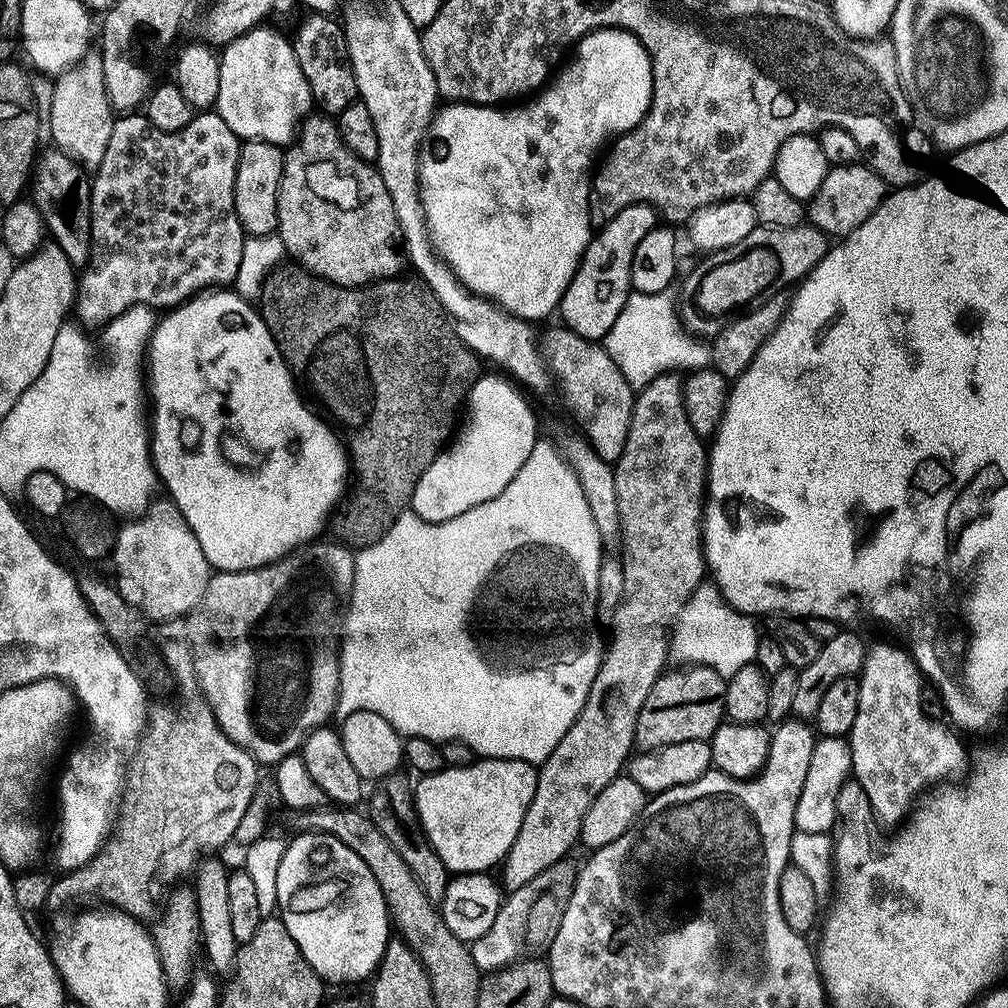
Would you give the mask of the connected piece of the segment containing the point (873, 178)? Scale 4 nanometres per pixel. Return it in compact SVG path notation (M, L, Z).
M855 162L845 167L829 167L822 186L806 208L806 216L815 227L832 238L843 238L853 232L880 205L886 195L882 177L872 171L867 163Z

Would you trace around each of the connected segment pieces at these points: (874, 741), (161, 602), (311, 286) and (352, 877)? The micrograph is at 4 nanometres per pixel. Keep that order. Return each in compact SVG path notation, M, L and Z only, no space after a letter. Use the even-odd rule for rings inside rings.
M876 644L873 648L871 645L864 653L864 666L858 673L858 679L858 718L854 718L854 726L846 737L852 748L851 775L860 783L857 784L859 791L866 794L872 807L872 815L877 821L881 825L899 825L911 813L922 794L927 793L933 786L963 777L970 760L967 755L964 757L964 744L959 740L961 737L947 723L924 715L922 702L926 692L925 689L920 689L922 673L905 649L903 652L892 644Z
M160 499L117 529L110 554L117 572L114 583L123 600L152 622L193 613L208 593L212 577L211 564L181 511L171 499Z
M284 262L273 268L268 273L268 277L264 279L263 284L260 285L258 311L261 318L266 322L274 342L279 346L284 361L301 381L304 379L308 383L309 390L324 403L325 410L323 409L323 411L342 429L342 439L350 457L350 472L354 477L354 483L351 485L350 495L347 497L346 503L339 509L339 512L341 511L340 517L338 517L339 512L335 517L335 520L337 519L336 532L341 536L337 537L345 545L355 546L357 549L362 549L366 545L374 544L377 540L382 539L397 516L409 507L412 491L418 482L418 478L424 473L426 466L430 466L430 462L434 462L436 455L444 451L457 431L458 417L461 415L462 405L467 401L468 392L478 379L478 371L476 372L478 357L476 353L470 351L458 338L453 321L440 305L431 288L415 279L413 279L414 281L404 279L389 278L363 286L347 288L341 284L331 284L329 280L323 280L320 276L301 268L295 262Z
M302 832L293 837L292 841L287 841L278 866L278 919L290 930L290 938L298 942L298 950L302 950L306 962L321 980L329 985L340 984L343 980L367 981L383 960L384 948L390 939L388 908L384 905L384 895L378 890L378 882L374 882L374 874L370 874L370 866L337 836Z

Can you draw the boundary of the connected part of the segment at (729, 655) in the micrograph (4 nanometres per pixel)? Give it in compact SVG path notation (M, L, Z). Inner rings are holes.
M705 582L698 586L687 607L684 608L685 619L696 618L696 628L689 634L686 642L692 657L702 658L707 667L725 678L732 676L742 666L753 663L756 659L756 624L751 615L739 612L725 600L715 583Z

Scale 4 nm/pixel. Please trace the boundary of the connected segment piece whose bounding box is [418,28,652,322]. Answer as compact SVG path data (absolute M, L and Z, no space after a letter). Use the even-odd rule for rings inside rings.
M598 28L586 33L575 45L575 48L576 57L557 74L556 81L552 80L536 97L541 96L537 100L530 101L525 108L508 108L503 112L504 108L500 106L463 102L445 103L433 115L430 123L430 135L427 137L426 147L423 149L422 159L418 164L420 203L424 209L424 218L431 243L441 261L452 269L454 275L460 279L460 283L468 291L475 292L476 295L483 296L486 300L491 300L493 304L499 304L505 312L510 312L513 316L521 316L523 320L529 322L537 322L536 320L550 315L551 312L553 315L559 309L560 297L568 289L568 284L590 241L590 233L588 234L590 168L588 172L588 163L592 160L591 144L600 144L607 136L615 138L632 131L643 120L652 104L652 58L636 37L631 36L629 32L620 31L619 28Z

